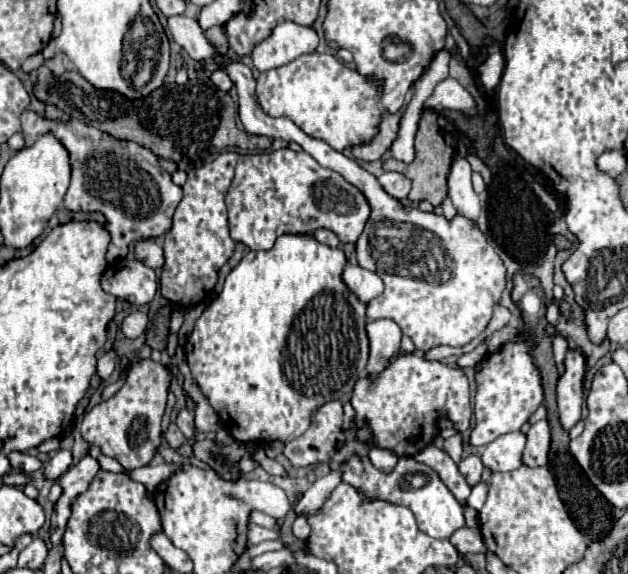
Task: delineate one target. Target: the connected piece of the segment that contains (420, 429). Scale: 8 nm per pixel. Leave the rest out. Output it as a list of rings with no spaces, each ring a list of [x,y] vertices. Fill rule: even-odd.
[[[405,354],[389,364],[377,380],[369,382],[361,378],[355,384],[351,398],[355,408],[353,428],[359,426],[359,418],[367,418],[375,426],[375,446],[393,450],[399,456],[415,456],[439,434],[437,414],[447,412],[459,432],[469,428],[469,380],[461,368],[449,368],[441,362],[429,362],[413,354]]]

